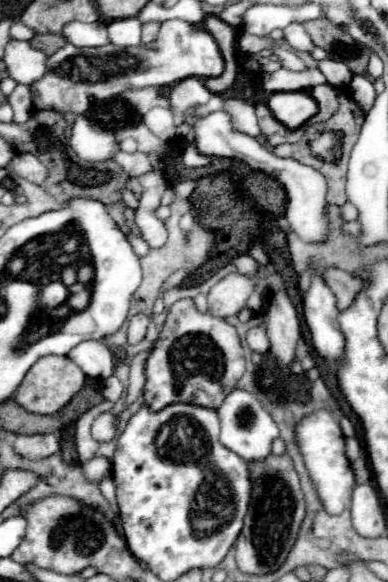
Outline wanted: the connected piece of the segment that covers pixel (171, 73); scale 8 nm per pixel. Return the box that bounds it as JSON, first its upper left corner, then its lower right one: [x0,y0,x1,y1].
[32,19,224,115]

